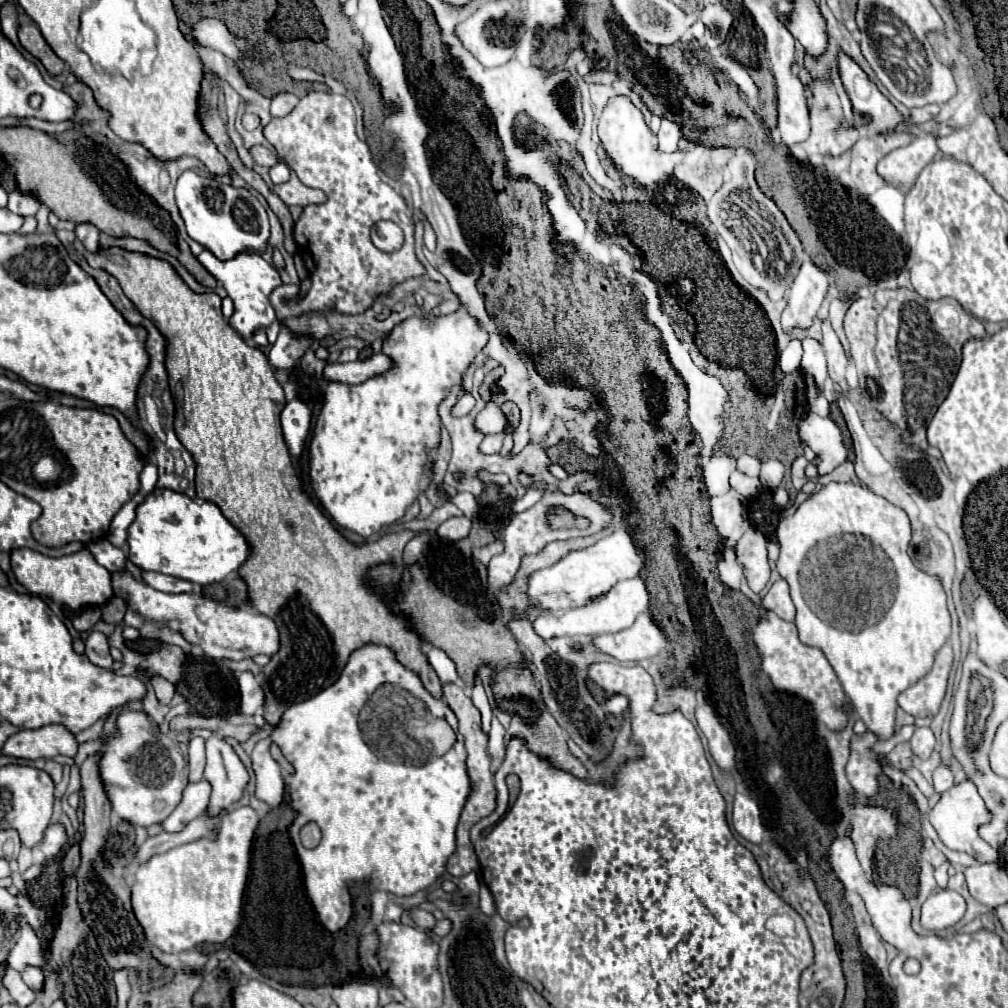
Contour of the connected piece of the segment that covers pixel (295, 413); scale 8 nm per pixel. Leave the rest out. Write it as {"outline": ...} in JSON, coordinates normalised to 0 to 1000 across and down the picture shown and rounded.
{"outline":[[[295,394],[287,398],[279,410],[279,422],[281,422],[281,434],[283,434],[283,441],[287,443],[287,449],[291,453],[299,453],[309,424],[307,402],[299,402]]]}

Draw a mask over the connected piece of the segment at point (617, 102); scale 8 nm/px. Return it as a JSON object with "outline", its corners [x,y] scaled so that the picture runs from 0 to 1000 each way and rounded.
{"outline":[[[622,96],[604,98],[602,106],[594,116],[594,138],[602,154],[608,158],[608,162],[618,174],[628,176],[640,188],[648,188],[648,189],[654,188],[662,203],[670,203],[674,197],[678,197],[678,191],[666,182],[666,170],[672,164],[672,160],[678,156],[678,150],[670,150],[670,152],[652,150],[652,136],[640,124],[636,112],[622,100]]]}

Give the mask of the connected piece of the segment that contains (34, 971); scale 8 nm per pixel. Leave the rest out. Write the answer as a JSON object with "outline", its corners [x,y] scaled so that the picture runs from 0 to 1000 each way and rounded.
{"outline":[[[25,959],[21,963],[21,969],[23,973],[33,981],[33,983],[39,983],[43,979],[43,969],[45,969],[45,963],[41,959]]]}

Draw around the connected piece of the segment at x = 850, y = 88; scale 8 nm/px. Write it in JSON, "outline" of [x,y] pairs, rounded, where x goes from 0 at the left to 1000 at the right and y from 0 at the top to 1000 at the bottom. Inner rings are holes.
{"outline":[[[834,53],[834,76],[846,102],[846,110],[854,114],[864,114],[864,128],[880,132],[892,120],[896,120],[892,110],[872,92],[868,82],[862,80],[858,70],[838,53]]]}

